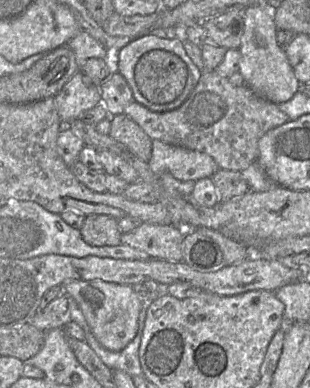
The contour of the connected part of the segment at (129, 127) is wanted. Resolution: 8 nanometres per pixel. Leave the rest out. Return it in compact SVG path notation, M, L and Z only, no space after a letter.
M126 114L111 116L109 136L125 145L145 163L152 156L152 141L144 130Z

